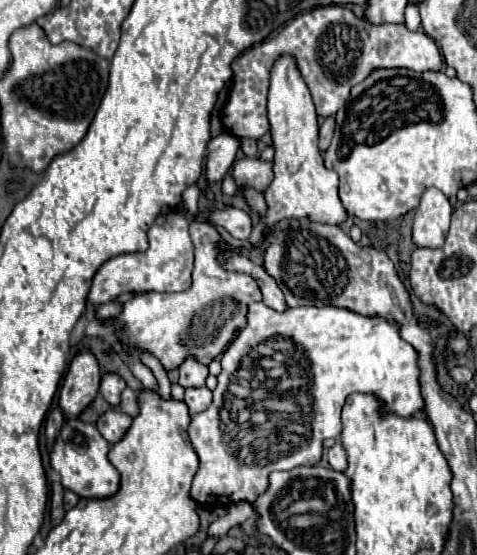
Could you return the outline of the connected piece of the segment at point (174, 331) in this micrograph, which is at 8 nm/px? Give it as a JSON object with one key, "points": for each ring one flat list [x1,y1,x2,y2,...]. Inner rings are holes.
{"points":[[192,222,190,236,196,246,192,286,180,294,136,292,130,300,126,300,122,304,120,314,112,318,116,324,120,322,120,330,116,332,116,344,112,344,110,352,138,350,138,348,146,350,162,362,166,372,178,368,188,356,194,356,198,362,208,366,218,354,222,354,228,348,236,332,246,326,248,306,252,302,262,300,256,280,250,274,226,270,214,258,218,256,218,252,210,248,210,236,220,236,220,232,214,230,214,226,206,222],[206,308,214,310,214,320,206,322,204,318,196,318],[216,310,222,312,222,322,216,322]]}

